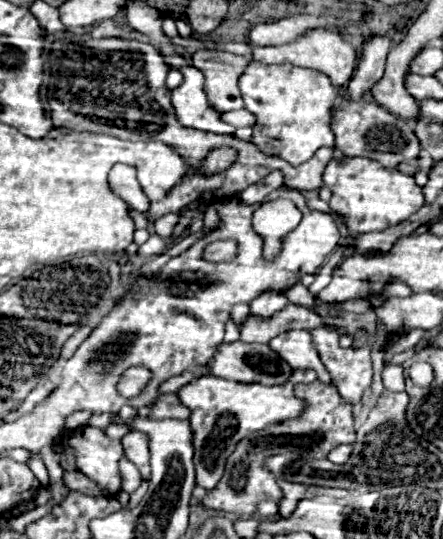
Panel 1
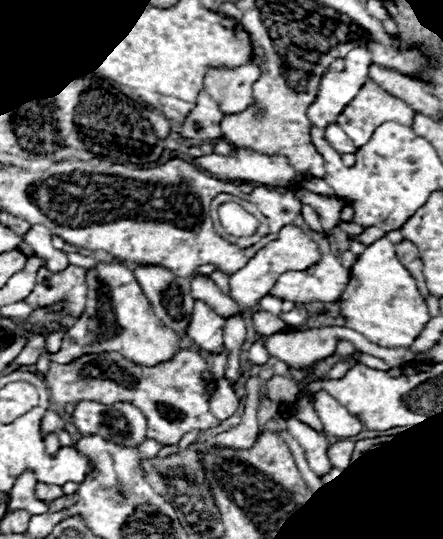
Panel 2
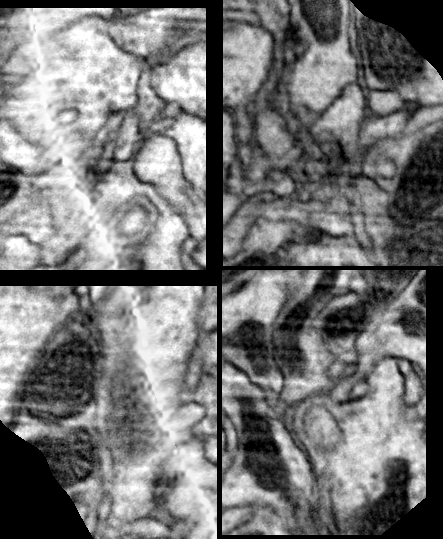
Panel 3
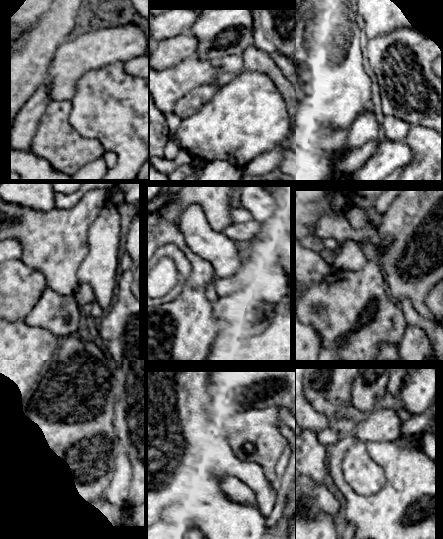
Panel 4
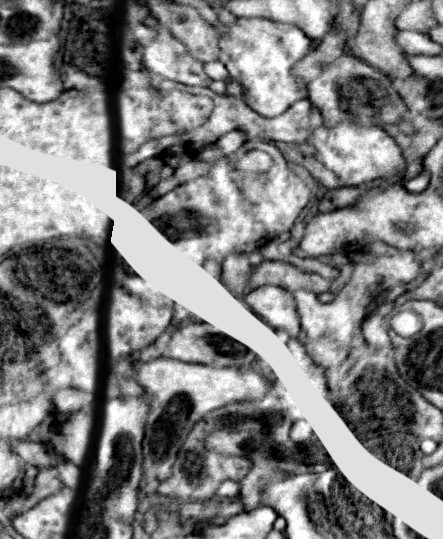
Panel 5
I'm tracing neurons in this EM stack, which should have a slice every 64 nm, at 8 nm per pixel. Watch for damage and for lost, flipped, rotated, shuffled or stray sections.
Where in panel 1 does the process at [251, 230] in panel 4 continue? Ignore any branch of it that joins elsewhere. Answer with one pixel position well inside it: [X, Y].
[299, 295]

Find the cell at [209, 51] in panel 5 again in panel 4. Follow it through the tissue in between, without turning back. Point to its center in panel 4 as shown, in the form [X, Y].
[57, 140]

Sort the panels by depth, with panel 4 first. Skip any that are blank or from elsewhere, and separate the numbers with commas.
4, 2, 3, 1, 5

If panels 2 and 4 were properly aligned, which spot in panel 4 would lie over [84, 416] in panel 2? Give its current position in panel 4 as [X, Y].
[371, 398]

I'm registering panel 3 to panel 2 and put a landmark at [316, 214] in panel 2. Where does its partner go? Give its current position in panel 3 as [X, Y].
[125, 146]

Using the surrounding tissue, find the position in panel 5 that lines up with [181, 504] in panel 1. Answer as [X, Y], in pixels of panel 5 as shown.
[130, 490]

